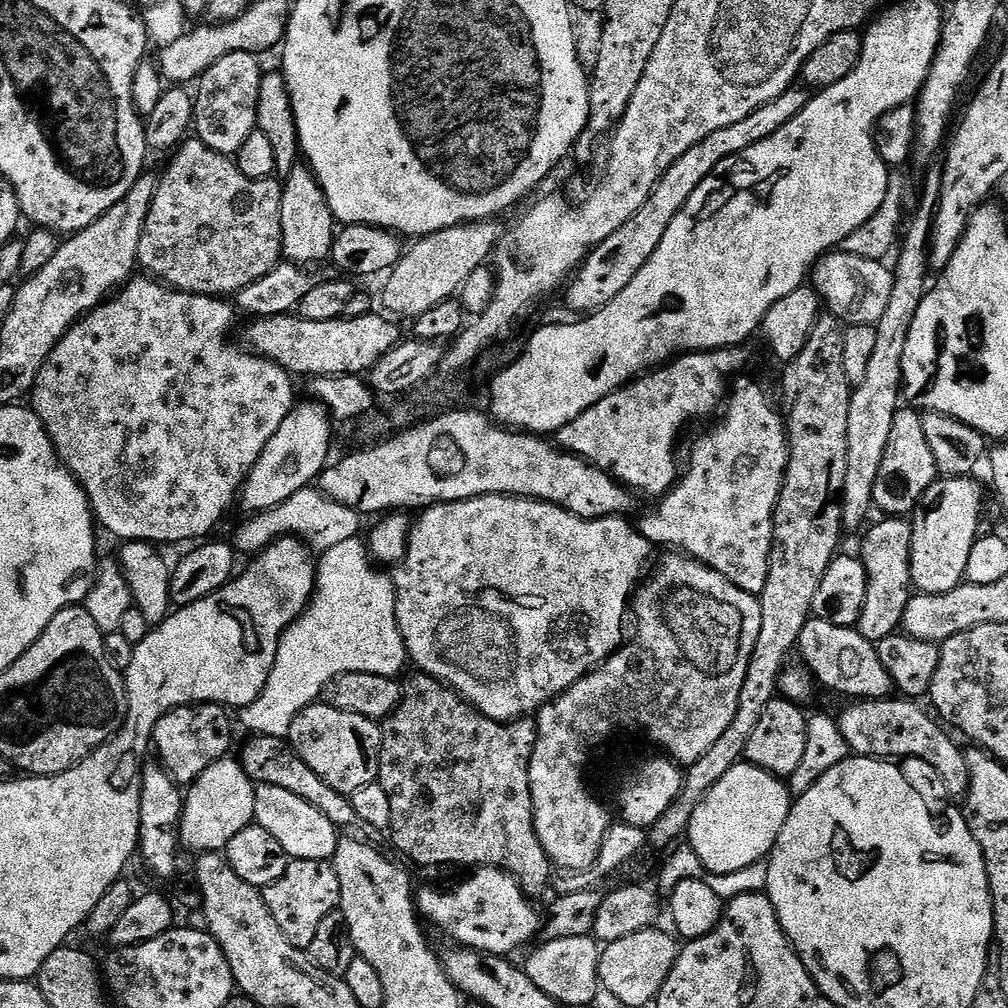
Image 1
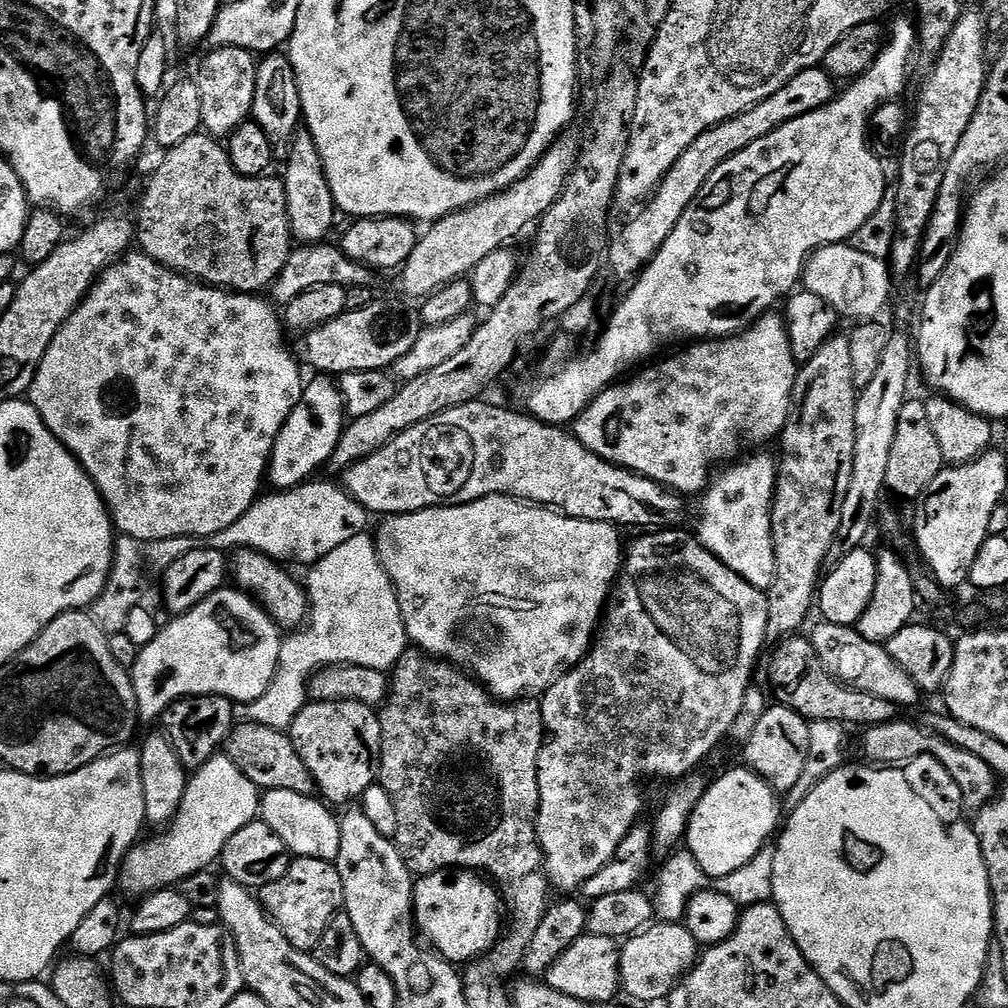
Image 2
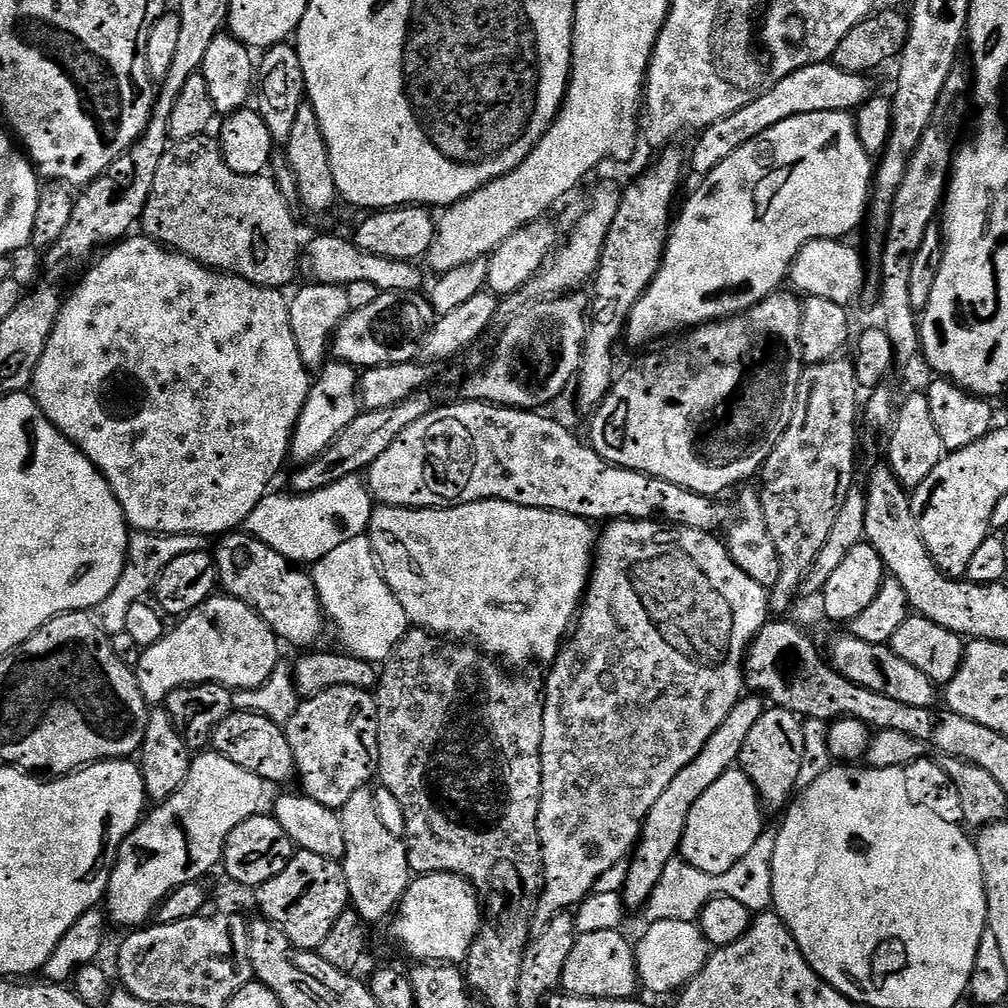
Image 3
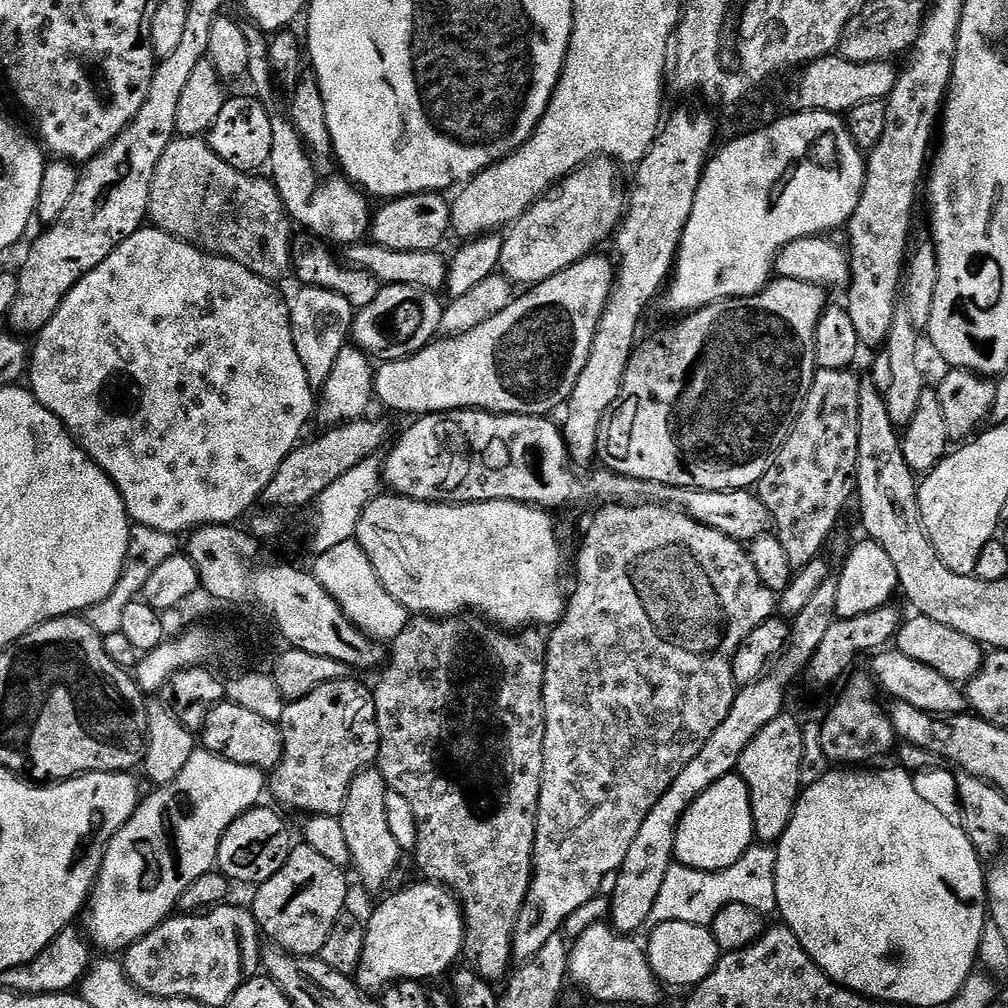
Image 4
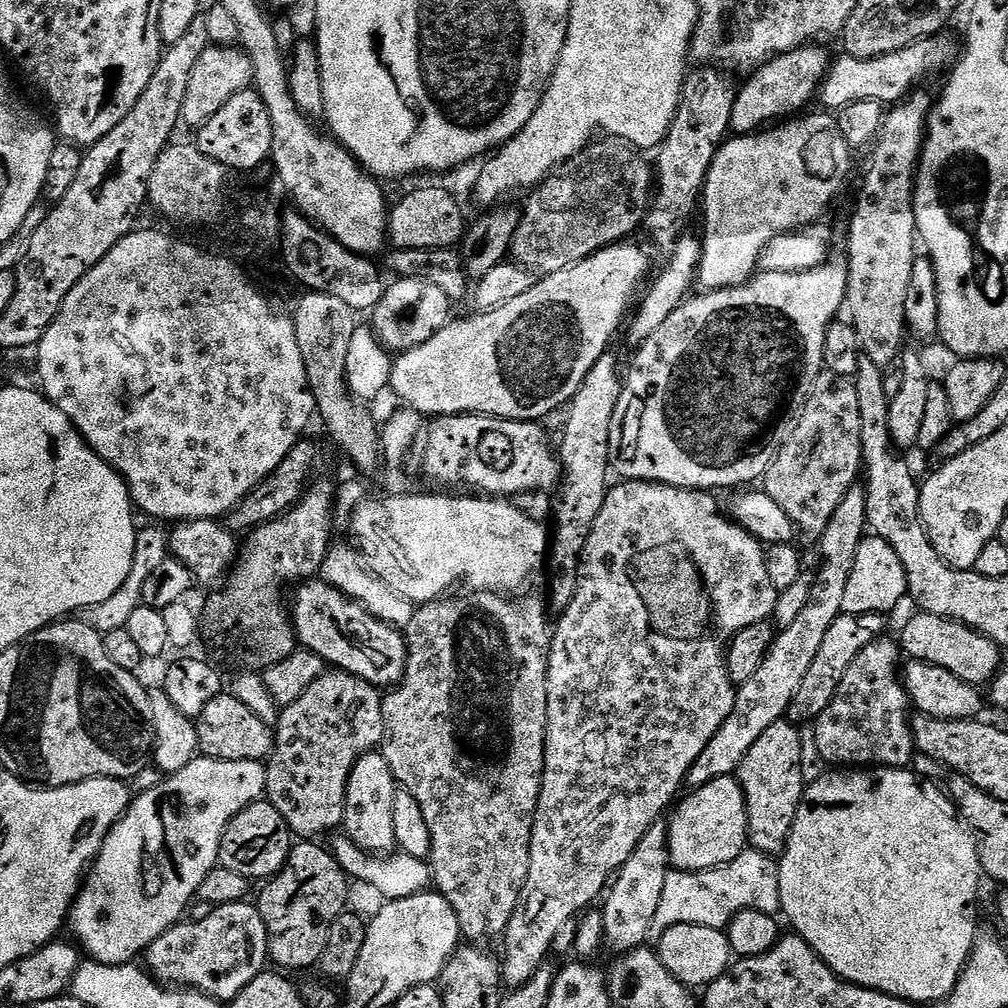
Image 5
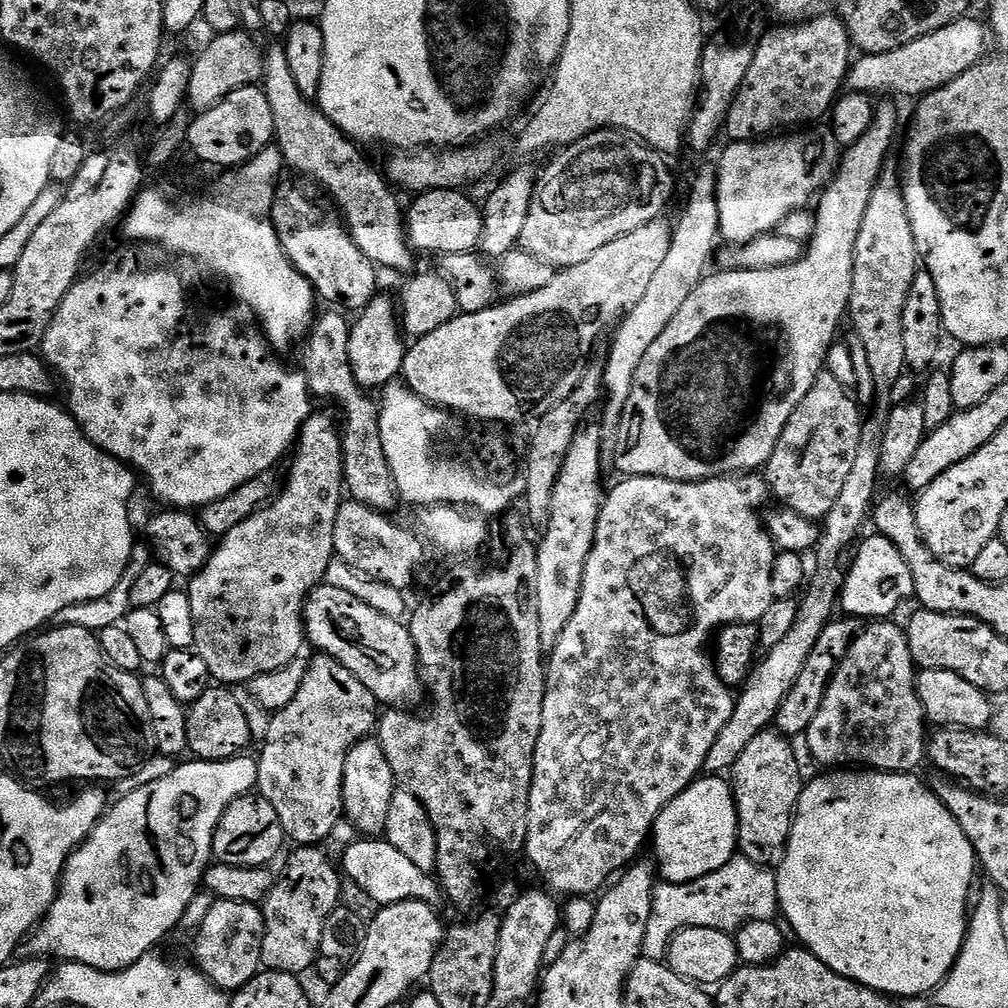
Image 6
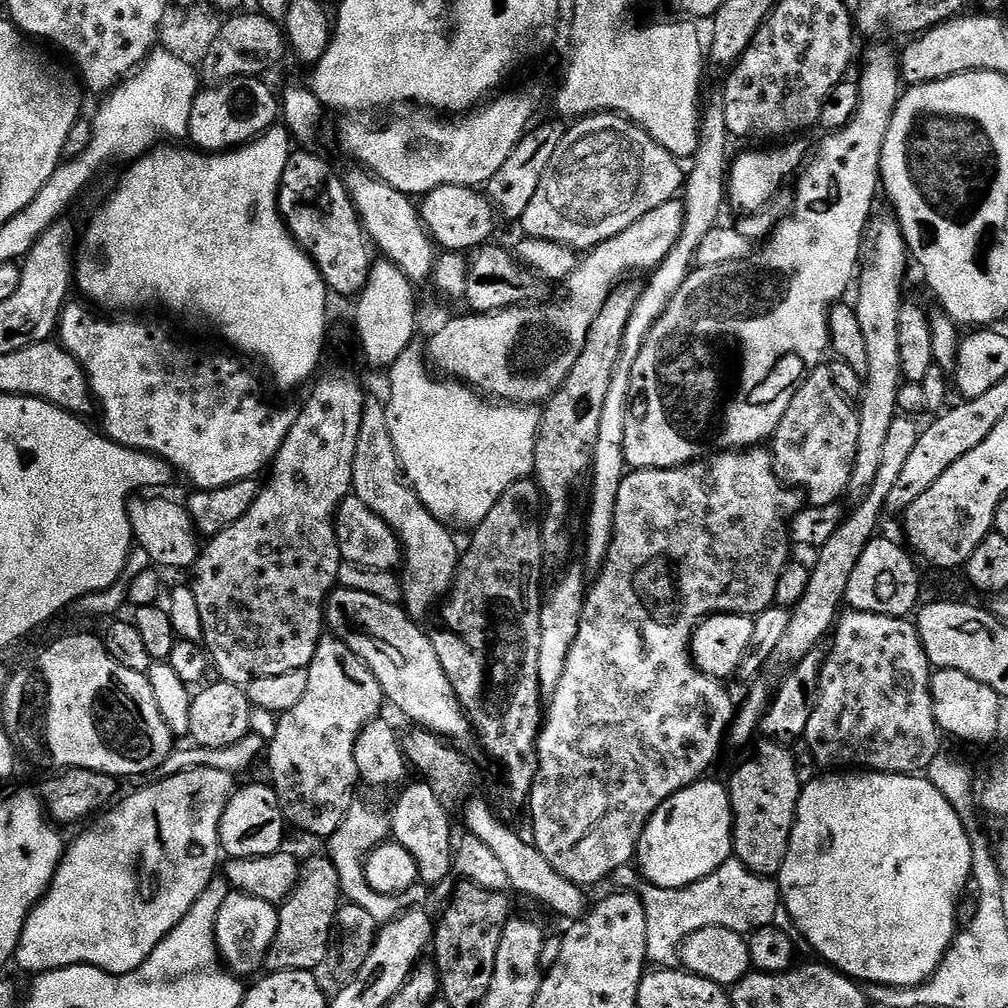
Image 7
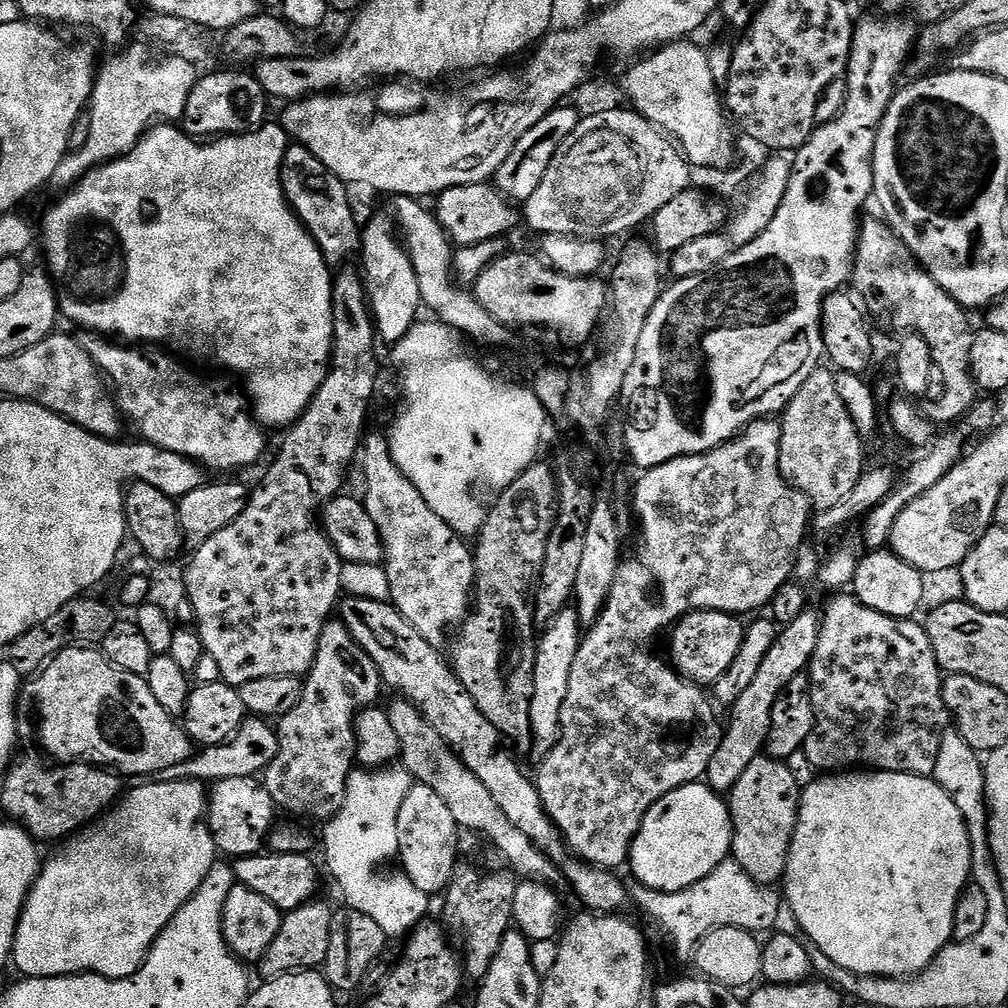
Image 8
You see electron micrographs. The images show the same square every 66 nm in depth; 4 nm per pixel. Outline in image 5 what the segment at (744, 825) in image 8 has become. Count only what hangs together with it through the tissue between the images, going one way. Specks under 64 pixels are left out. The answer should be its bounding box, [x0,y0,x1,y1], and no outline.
[738,718,806,854]

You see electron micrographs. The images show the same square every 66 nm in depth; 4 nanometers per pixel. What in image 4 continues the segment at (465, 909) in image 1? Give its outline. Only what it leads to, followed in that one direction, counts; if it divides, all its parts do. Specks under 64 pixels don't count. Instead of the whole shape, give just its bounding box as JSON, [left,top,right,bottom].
[354,883,464,993]

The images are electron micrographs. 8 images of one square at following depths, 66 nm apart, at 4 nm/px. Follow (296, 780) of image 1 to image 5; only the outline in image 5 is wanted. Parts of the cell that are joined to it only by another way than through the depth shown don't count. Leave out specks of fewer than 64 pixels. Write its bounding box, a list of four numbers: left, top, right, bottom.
[194,694,274,762]

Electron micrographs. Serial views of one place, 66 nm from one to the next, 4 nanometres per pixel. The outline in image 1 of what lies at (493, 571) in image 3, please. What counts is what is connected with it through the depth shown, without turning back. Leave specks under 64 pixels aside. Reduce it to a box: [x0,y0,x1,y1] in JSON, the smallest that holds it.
[391,496,654,722]

